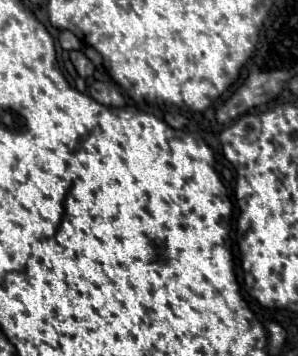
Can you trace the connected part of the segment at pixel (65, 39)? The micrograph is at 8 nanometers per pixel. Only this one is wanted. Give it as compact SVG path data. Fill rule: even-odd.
M68 30L60 32L59 42L61 47L67 51L80 50L82 47L82 44L77 37Z

